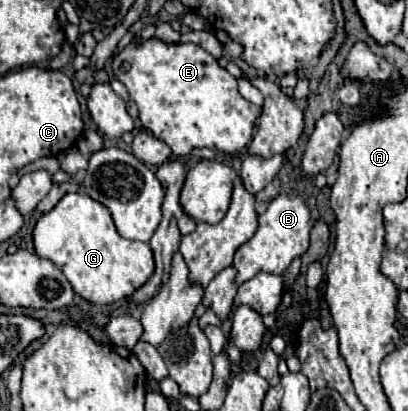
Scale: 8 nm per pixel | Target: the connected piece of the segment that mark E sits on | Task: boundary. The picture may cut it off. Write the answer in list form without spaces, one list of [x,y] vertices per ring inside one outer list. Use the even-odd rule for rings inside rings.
[[[134,39],[122,53],[114,57],[112,69],[114,69],[114,75],[126,85],[130,99],[138,105],[142,125],[150,129],[154,137],[168,143],[174,157],[186,157],[200,147],[208,147],[208,149],[216,149],[224,153],[238,153],[251,141],[254,121],[260,115],[258,107],[246,101],[238,93],[236,79],[226,69],[222,69],[218,61],[210,53],[206,53],[200,45],[194,45],[194,43],[168,45],[158,39],[148,39],[148,41]],[[124,61],[130,63],[128,71],[120,71]]]

